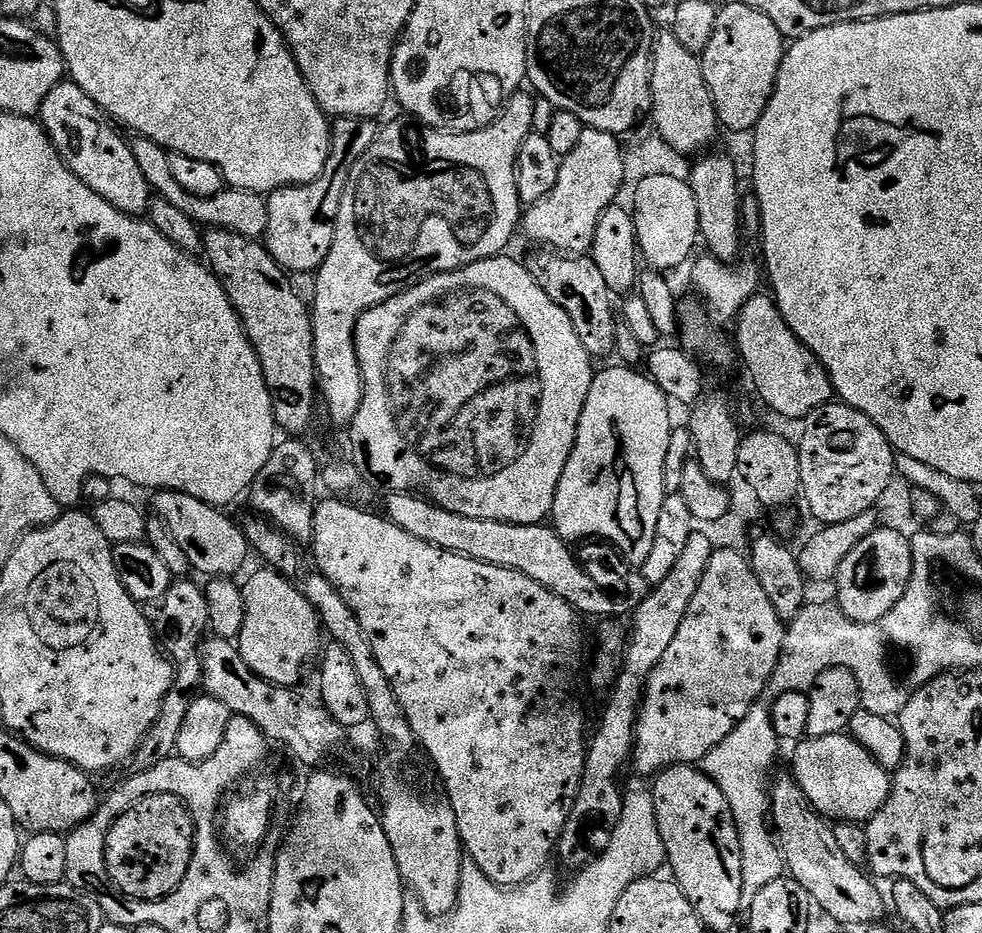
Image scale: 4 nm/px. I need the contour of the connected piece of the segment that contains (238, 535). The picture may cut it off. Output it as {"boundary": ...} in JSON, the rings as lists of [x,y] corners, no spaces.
{"boundary":[[[157,491],[152,500],[155,515],[174,534],[174,542],[182,546],[186,558],[190,558],[192,572],[201,572],[204,578],[232,578],[244,568],[250,557],[248,540],[244,537],[244,529],[227,516],[227,511],[217,505],[207,504],[190,494],[181,492]]]}

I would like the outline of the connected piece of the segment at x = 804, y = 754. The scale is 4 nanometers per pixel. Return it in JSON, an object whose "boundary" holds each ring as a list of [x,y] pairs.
{"boundary":[[[851,735],[827,736],[817,740],[805,738],[792,752],[791,775],[796,777],[802,794],[813,808],[832,804],[840,822],[867,822],[878,814],[892,790],[890,772],[882,767]]]}

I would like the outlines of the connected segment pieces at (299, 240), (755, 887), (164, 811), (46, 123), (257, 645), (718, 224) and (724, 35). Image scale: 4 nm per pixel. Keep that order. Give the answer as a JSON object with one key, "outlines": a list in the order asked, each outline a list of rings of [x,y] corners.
{"outlines":[[[[340,118],[332,124],[332,149],[328,155],[322,174],[309,184],[291,184],[288,188],[278,188],[267,197],[268,225],[262,240],[268,255],[289,274],[295,272],[315,273],[326,262],[330,246],[334,242],[336,215],[346,190],[346,182],[354,162],[370,150],[376,141],[378,124],[375,119]]],[[[758,702],[748,711],[746,718],[742,718],[742,722],[738,722],[738,726],[730,730],[728,737],[718,742],[718,746],[714,746],[710,754],[706,754],[702,762],[702,770],[716,783],[718,790],[722,790],[734,814],[744,859],[744,899],[748,902],[765,886],[770,886],[770,882],[781,879],[786,872],[784,858],[770,827],[770,777],[773,775],[772,767],[776,764],[780,748],[782,742],[778,734],[774,734],[772,709],[767,703]]],[[[172,794],[146,796],[116,819],[106,840],[107,872],[124,894],[135,900],[161,900],[175,892],[192,861],[195,824],[180,798]]],[[[61,82],[54,86],[54,90],[46,94],[46,102],[42,102],[38,119],[66,166],[79,180],[86,182],[94,194],[127,216],[140,218],[149,211],[154,193],[146,182],[146,174],[142,174],[134,158],[129,141],[124,141],[111,128],[113,125],[106,119],[104,109],[95,104],[77,84]]],[[[275,570],[263,571],[254,573],[242,584],[246,618],[242,622],[238,647],[246,666],[250,666],[254,674],[272,684],[295,689],[304,676],[308,659],[321,651],[320,615],[289,577],[281,576]]],[[[712,154],[701,155],[695,161],[697,164],[687,181],[692,187],[694,202],[698,202],[699,239],[708,243],[707,251],[711,255],[728,262],[740,244],[740,180],[736,177],[736,164],[730,157],[708,155]]],[[[736,2],[717,11],[714,35],[710,37],[710,46],[706,46],[702,63],[721,129],[748,133],[755,129],[774,94],[785,51],[784,35],[757,8]]]]}

